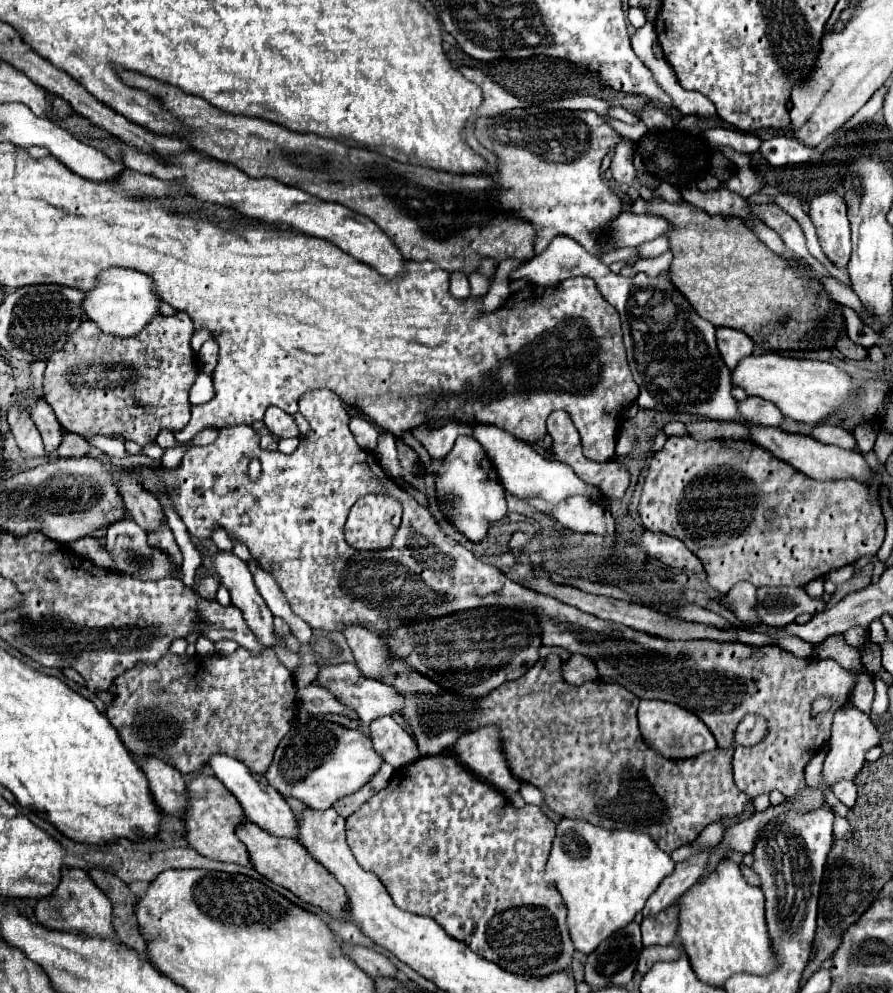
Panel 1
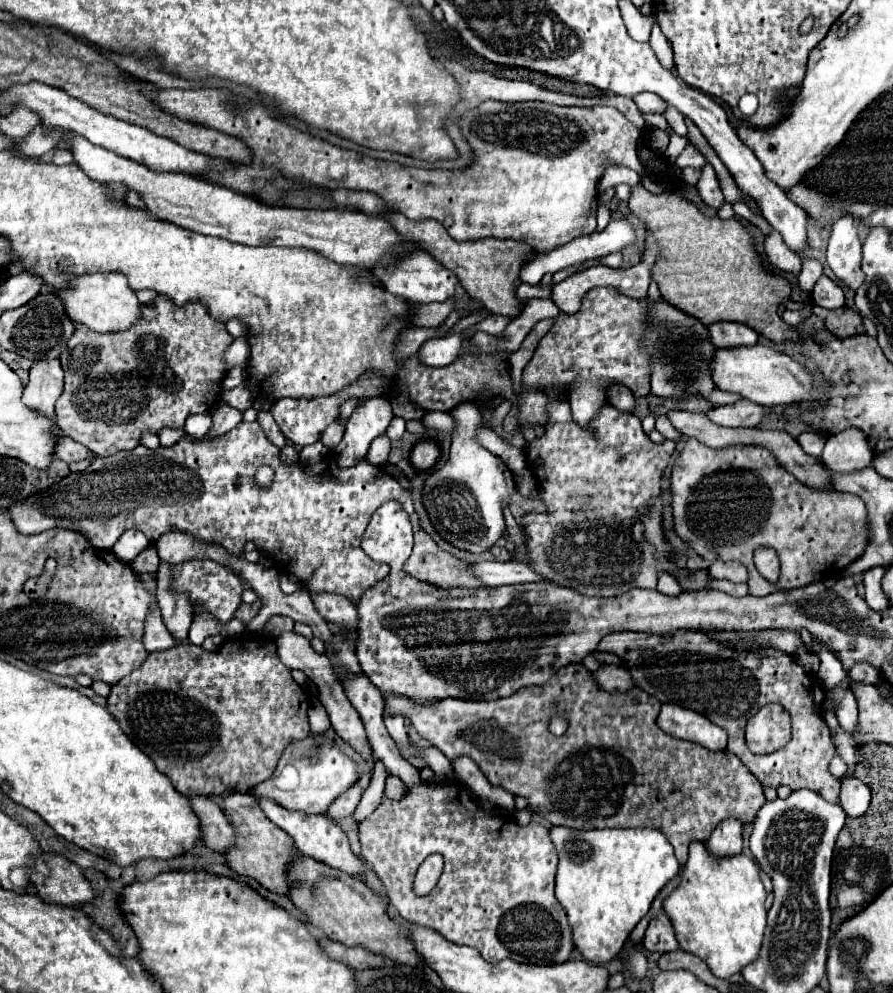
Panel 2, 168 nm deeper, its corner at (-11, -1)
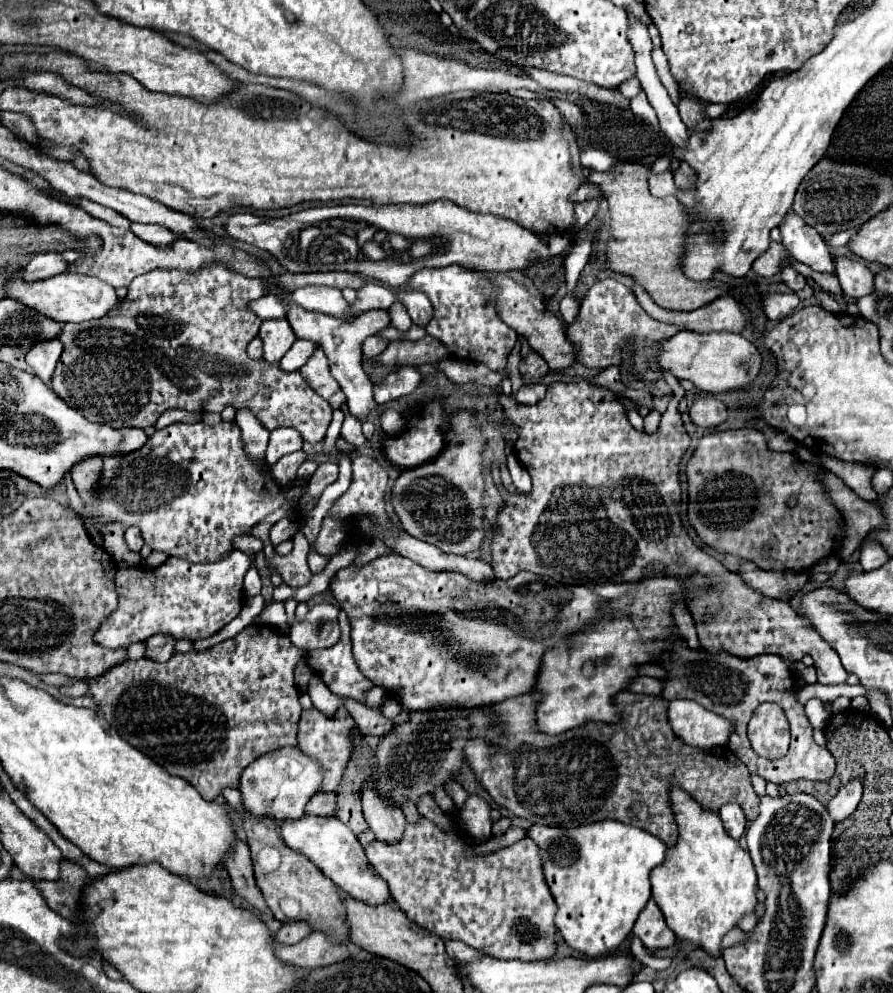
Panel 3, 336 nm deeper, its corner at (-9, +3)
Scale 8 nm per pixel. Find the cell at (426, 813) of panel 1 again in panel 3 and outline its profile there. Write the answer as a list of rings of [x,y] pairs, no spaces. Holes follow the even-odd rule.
[[[447,813],[455,827],[449,827],[449,829],[443,829],[439,827],[437,823],[429,821],[429,819],[423,819],[423,815],[419,815],[419,819],[415,823],[407,823],[405,825],[405,833],[399,841],[395,843],[383,843],[379,839],[375,839],[373,843],[369,843],[365,847],[365,855],[369,859],[369,863],[373,865],[373,869],[387,881],[389,885],[389,891],[391,891],[391,897],[397,901],[397,905],[401,907],[401,911],[407,915],[407,919],[411,919],[413,923],[421,925],[423,929],[439,935],[441,939],[455,939],[455,941],[463,941],[465,945],[477,949],[477,951],[483,951],[485,955],[489,957],[495,957],[495,959],[519,959],[519,961],[539,961],[539,959],[551,959],[555,955],[555,935],[557,935],[557,927],[553,923],[555,919],[555,913],[557,913],[557,903],[549,891],[549,885],[545,881],[545,875],[543,875],[543,867],[541,867],[541,853],[539,853],[539,845],[535,845],[535,841],[525,835],[521,841],[509,845],[509,847],[503,847],[503,849],[497,849],[493,853],[475,853],[475,847],[469,837],[465,833],[459,831],[457,827],[457,815],[455,813]]]

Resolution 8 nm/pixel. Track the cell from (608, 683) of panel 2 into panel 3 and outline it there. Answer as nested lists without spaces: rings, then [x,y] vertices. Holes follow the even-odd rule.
[[[635,677],[629,685],[627,685],[629,691],[633,693],[649,693],[649,695],[661,695],[661,683],[653,677]]]

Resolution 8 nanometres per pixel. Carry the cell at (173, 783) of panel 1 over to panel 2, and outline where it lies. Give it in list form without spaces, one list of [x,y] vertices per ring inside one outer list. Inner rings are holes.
[[[189,797],[203,829],[203,843],[215,853],[225,853],[235,843],[235,831],[211,797]]]

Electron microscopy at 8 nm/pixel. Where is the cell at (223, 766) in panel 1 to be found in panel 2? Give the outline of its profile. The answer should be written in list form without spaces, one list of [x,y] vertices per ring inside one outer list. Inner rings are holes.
[[[259,799],[259,805],[261,805],[263,813],[277,827],[281,827],[285,833],[289,833],[293,837],[301,855],[313,857],[313,859],[317,859],[317,861],[333,867],[333,869],[339,869],[347,875],[353,875],[353,877],[361,877],[367,871],[367,865],[363,863],[363,859],[351,851],[351,845],[349,845],[345,831],[339,825],[335,825],[331,819],[327,819],[325,815],[305,815],[301,811],[289,811],[285,807],[277,807],[277,803],[273,803],[269,799]]]

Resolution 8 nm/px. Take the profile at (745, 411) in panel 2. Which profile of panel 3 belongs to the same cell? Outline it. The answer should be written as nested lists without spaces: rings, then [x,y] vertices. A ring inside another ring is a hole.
[[[703,397],[703,399],[697,399],[691,409],[691,421],[699,427],[717,427],[721,425],[725,419],[727,419],[727,405],[721,403],[719,399],[715,397]]]

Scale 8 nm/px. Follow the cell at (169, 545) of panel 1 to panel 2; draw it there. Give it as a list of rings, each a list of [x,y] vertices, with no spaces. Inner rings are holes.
[[[159,567],[157,571],[157,601],[163,613],[163,623],[177,643],[187,639],[189,625],[193,621],[193,607],[189,599],[181,593],[169,591],[171,583],[171,567]]]

